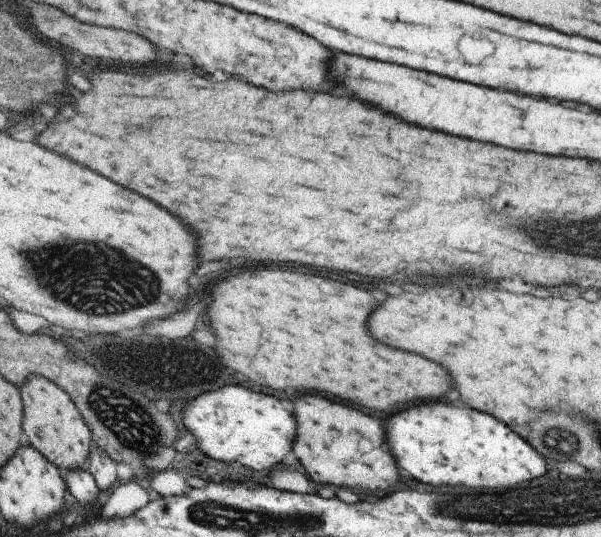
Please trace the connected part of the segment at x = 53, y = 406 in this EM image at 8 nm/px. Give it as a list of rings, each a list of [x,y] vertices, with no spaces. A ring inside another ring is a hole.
[[[38,375],[32,376],[30,380],[26,379],[18,394],[23,410],[20,430],[26,443],[38,450],[61,473],[82,469],[84,462],[89,460],[88,454],[92,450],[93,440],[86,422],[82,420],[70,397],[54,383]]]

